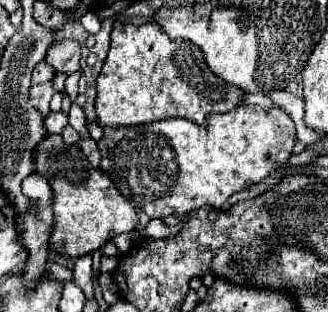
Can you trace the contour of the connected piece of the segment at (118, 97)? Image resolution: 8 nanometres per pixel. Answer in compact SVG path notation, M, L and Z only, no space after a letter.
M115 22L111 32L111 50L107 54L107 60L103 64L103 70L97 78L97 98L95 98L95 110L97 120L103 126L137 126L147 124L153 120L165 120L165 118L187 118L195 124L205 124L205 116L211 112L229 112L243 104L245 92L239 86L227 84L225 80L217 78L207 62L203 52L197 44L189 40L171 40L155 22L147 22L141 26L135 24L121 24Z

